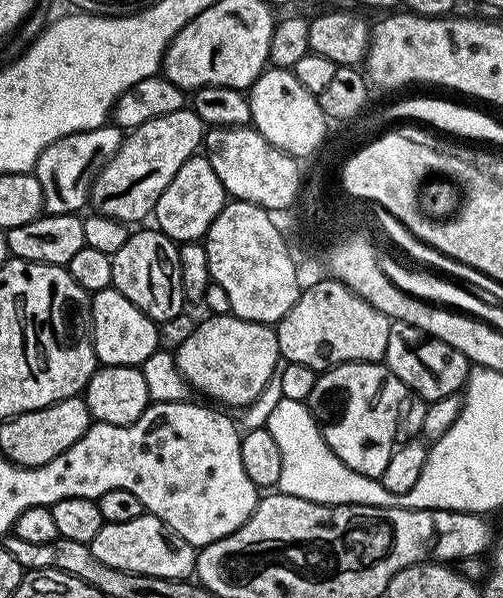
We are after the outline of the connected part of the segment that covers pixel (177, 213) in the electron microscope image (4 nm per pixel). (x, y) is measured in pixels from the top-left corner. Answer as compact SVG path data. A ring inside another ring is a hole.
M196 155L184 163L181 171L173 175L169 187L161 191L161 199L157 199L155 204L153 221L160 233L176 243L199 243L206 238L213 219L221 215L228 200L221 179L217 179L217 171L213 171L206 156Z

